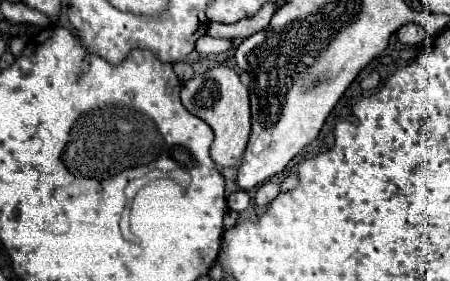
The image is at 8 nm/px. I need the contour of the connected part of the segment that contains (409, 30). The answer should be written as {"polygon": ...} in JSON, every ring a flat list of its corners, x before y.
{"polygon":[[410,22,410,24,404,24,402,28,398,28,396,36,398,36,398,40,400,40,402,44,417,46,422,44,427,38,427,33,424,32,424,28,422,28,420,24]]}

